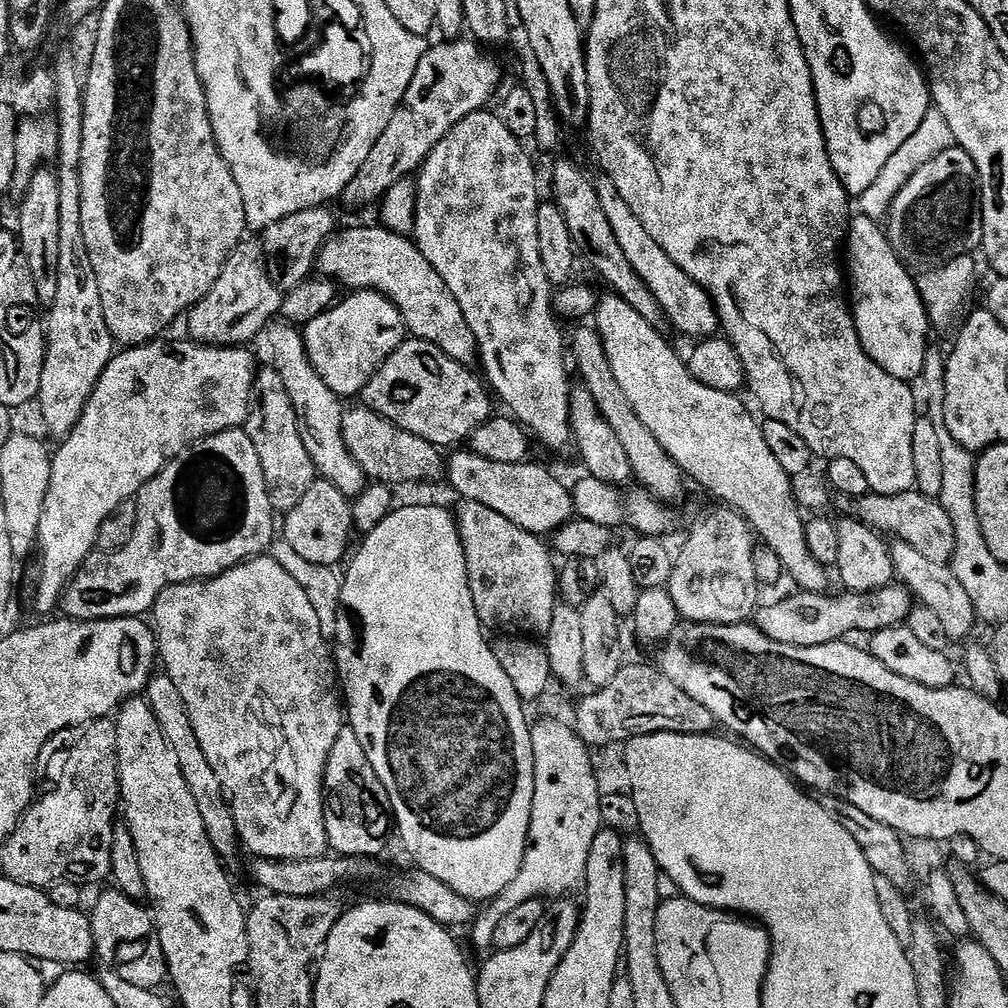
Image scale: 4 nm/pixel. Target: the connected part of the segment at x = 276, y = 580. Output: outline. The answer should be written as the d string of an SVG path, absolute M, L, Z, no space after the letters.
M271 555L253 556L250 560L226 570L211 580L193 580L191 584L171 584L165 588L156 600L154 609L154 631L158 645L158 660L163 671L178 686L178 694L182 694L182 702L186 702L186 714L190 714L190 726L194 726L194 734L198 734L198 743L202 745L202 754L206 754L206 762L214 766L214 774L218 774L224 783L224 791L230 797L234 822L238 826L238 834L243 847L248 848L256 858L265 860L305 860L318 858L329 851L326 838L326 822L324 821L324 771L330 758L330 750L334 750L334 738L346 727L346 708L342 703L342 692L338 687L336 661L330 651L329 641L322 638L322 626L318 626L318 613L310 598L306 598L306 590L274 562Z

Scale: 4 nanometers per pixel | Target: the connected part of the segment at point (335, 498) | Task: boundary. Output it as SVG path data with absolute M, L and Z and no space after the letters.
M317 478L310 486L310 490L306 490L306 498L302 498L302 502L298 502L283 517L282 539L290 542L296 553L302 554L302 558L307 558L310 562L318 562L318 566L330 568L339 565L339 560L345 559L344 547L348 544L348 504L350 504L349 497L341 494L338 486L334 486L326 479Z

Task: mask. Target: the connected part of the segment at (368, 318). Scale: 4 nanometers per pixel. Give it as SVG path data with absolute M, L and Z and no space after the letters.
M356 290L332 305L327 312L303 325L310 362L337 396L359 397L370 378L406 339L404 319L396 304L371 290Z

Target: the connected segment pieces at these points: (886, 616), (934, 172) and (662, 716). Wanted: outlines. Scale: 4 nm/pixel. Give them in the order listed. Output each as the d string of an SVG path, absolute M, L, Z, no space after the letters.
M893 582L882 586L873 592L850 592L845 591L844 596L832 597L832 594L799 591L794 595L774 602L768 606L761 605L758 610L758 627L766 633L770 638L774 638L778 642L783 642L790 646L818 646L826 645L835 640L844 640L851 632L865 632L871 634L878 630L886 630L887 628L895 628L903 625L904 620L912 612L912 604L914 605L914 597L903 584Z
M958 146L942 150L926 166L922 166L906 182L893 199L886 217L886 233L893 250L909 266L919 260L967 257L984 243L982 238L982 210L980 209L980 178L976 174L974 158Z
M624 666L620 668L614 680L595 693L597 696L588 696L577 706L574 727L584 744L593 749L604 748L607 744L619 745L636 736L649 736L655 732L698 734L712 732L717 727L710 710L690 694L678 690L659 667L628 670Z

